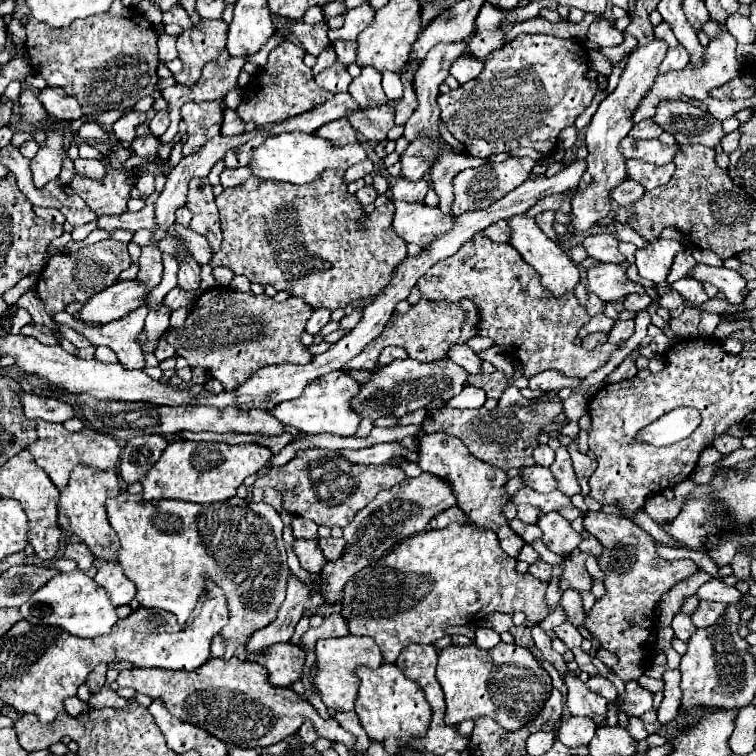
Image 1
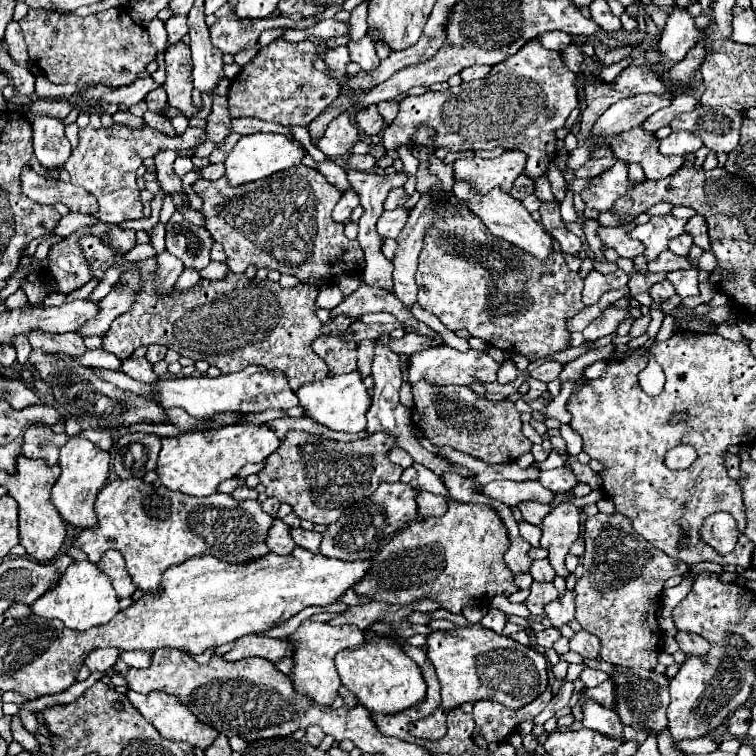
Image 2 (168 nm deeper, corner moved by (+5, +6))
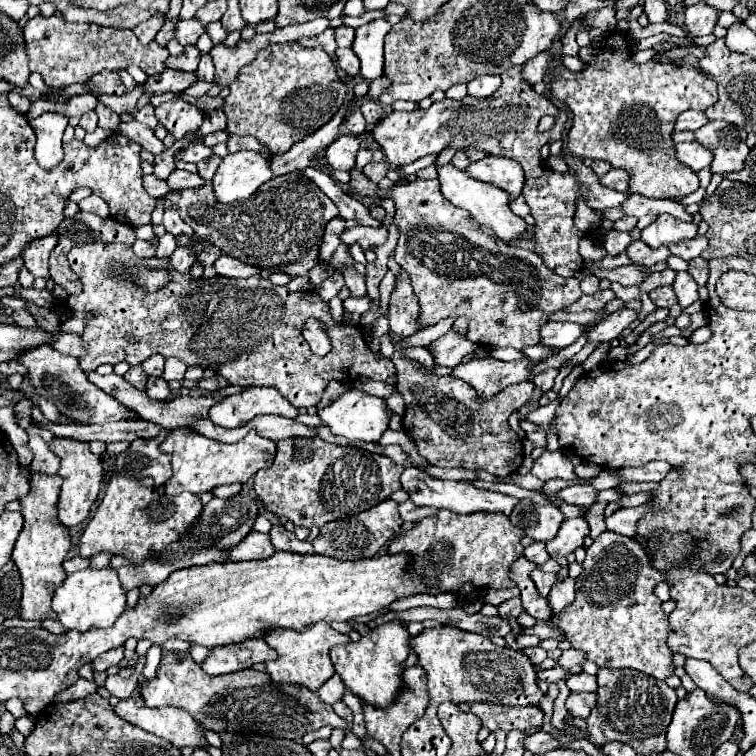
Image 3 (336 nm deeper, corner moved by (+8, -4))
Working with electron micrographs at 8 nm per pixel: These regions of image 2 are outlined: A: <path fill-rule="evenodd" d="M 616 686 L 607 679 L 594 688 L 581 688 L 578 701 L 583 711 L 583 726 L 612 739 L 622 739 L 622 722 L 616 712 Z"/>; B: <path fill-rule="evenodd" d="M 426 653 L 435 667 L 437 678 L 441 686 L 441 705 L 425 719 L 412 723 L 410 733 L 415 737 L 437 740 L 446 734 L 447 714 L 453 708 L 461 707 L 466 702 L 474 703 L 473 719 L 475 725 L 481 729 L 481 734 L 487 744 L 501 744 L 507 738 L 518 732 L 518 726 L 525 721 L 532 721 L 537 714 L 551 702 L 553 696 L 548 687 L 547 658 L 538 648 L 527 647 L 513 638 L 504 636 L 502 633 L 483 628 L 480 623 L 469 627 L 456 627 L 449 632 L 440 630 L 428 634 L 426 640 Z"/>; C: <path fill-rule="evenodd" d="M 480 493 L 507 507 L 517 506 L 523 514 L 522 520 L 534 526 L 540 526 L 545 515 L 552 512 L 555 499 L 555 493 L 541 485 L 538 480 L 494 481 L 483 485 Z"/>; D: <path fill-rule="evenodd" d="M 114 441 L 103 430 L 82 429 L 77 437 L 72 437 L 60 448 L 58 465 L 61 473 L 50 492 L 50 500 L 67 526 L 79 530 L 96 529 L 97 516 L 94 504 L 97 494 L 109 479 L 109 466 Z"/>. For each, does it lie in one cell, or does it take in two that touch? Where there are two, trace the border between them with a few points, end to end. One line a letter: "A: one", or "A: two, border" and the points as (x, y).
A: two, border (586, 688), (584, 693), (586, 697), (594, 699), (605, 707), (615, 709)
B: two, border (548, 688), (518, 709), (511, 709), (491, 699), (480, 699), (474, 703)
C: two, border (516, 505), (526, 500), (535, 500), (551, 505)
D: two, border (77, 437), (88, 438), (100, 448), (110, 452)

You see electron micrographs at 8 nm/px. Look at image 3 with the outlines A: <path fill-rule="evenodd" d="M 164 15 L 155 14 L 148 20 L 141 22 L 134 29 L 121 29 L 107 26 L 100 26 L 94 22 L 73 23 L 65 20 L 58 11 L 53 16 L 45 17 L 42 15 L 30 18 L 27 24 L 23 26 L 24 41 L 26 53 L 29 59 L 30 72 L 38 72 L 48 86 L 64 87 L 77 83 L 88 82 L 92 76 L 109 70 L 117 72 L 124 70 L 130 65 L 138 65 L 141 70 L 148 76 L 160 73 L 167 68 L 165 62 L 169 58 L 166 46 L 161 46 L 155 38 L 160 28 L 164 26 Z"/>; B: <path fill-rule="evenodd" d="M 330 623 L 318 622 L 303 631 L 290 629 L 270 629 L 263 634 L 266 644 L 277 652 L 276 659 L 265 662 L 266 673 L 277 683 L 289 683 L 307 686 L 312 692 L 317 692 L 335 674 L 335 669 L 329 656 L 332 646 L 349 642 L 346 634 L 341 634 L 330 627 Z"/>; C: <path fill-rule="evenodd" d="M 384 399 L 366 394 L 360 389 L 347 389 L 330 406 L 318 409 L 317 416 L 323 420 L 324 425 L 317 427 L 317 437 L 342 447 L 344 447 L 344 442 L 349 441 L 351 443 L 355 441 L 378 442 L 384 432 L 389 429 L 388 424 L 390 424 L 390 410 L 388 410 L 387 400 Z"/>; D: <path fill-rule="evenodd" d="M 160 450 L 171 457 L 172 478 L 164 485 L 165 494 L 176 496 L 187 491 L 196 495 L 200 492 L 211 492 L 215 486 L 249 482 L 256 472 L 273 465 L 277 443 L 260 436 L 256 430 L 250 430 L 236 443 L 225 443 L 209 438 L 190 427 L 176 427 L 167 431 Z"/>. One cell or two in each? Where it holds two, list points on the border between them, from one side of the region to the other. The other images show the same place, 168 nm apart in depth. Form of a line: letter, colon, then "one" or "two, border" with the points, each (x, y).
A: two, border (133, 29), (134, 35), (142, 43), (145, 44), (152, 39), (154, 40)
B: one
C: two, border (324, 425), (336, 433), (348, 441)
D: one

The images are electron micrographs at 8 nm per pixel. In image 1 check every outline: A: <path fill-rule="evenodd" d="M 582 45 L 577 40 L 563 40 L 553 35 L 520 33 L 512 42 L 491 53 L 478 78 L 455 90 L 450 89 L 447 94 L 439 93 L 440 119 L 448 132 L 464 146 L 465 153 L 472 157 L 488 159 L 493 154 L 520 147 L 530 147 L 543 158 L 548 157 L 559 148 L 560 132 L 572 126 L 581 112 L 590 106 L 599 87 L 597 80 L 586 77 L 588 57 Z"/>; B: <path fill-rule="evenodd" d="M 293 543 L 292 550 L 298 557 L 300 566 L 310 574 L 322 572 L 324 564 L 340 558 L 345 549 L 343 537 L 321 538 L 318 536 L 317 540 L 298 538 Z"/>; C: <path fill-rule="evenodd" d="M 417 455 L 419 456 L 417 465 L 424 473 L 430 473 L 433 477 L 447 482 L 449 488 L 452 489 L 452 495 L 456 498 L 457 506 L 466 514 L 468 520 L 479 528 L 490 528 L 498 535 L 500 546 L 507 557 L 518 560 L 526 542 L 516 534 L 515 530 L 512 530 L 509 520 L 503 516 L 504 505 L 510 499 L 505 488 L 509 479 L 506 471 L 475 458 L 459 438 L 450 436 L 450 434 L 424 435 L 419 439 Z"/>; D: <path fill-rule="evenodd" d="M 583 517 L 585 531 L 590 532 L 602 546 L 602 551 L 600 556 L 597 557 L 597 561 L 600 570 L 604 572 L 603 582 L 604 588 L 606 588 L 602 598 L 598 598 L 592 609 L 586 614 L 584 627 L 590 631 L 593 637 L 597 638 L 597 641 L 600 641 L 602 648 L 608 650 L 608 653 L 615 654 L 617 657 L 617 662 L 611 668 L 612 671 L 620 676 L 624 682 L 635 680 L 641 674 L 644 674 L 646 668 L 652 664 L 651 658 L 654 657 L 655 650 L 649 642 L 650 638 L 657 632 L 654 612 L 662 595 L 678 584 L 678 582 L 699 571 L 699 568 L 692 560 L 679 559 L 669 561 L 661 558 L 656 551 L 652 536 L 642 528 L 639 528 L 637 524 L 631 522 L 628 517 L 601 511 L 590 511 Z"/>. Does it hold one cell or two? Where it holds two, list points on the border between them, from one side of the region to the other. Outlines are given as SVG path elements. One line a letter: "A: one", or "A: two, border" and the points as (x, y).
A: one
B: two, border (317, 540), (316, 547), (329, 560)
C: one
D: one

